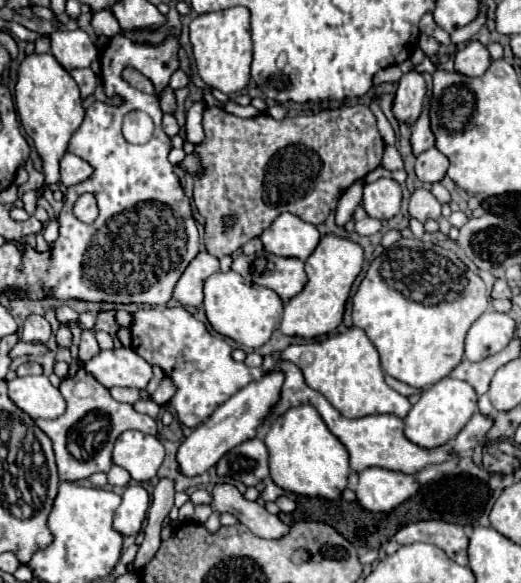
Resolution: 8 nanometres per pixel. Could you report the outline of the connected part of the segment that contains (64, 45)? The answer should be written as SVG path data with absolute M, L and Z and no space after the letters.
M57 30L53 34L47 34L47 38L51 42L51 54L67 72L75 68L85 68L99 56L97 46L83 30Z

